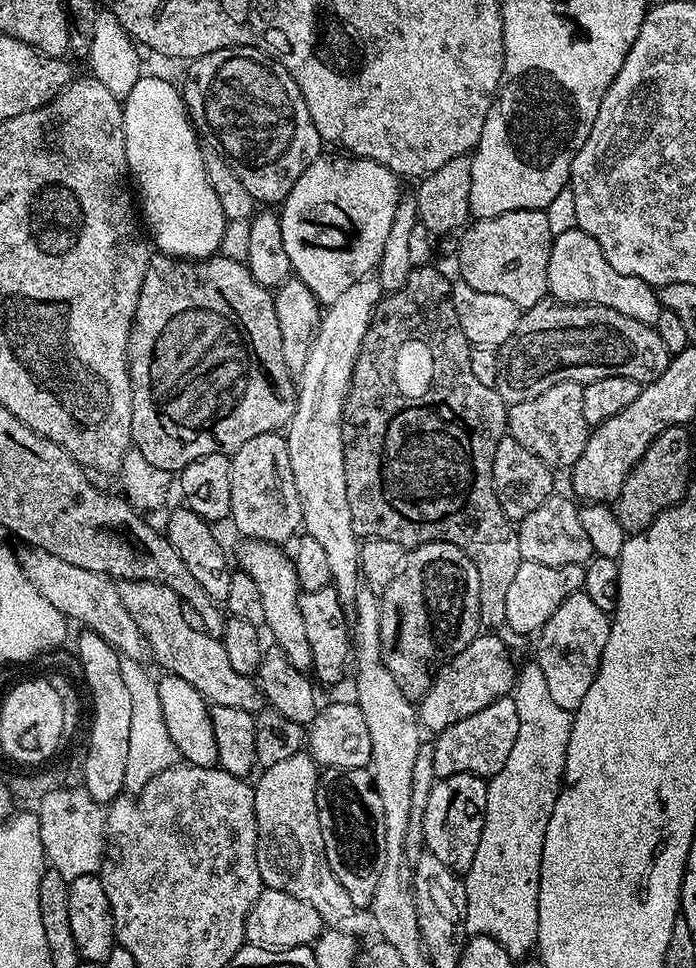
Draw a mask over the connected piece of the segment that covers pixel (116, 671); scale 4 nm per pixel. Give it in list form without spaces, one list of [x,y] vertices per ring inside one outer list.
[[[81,631],[76,640],[78,667],[88,671],[88,680],[96,693],[96,726],[92,736],[92,755],[88,764],[88,785],[96,799],[107,800],[109,796],[119,797],[116,790],[120,780],[126,778],[126,762],[130,750],[134,747],[134,737],[129,733],[128,721],[132,716],[130,690],[126,690],[126,681],[122,678],[120,661],[122,656],[113,647],[111,641],[99,636],[97,632]]]

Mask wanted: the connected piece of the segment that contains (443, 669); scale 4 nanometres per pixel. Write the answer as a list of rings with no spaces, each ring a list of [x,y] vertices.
[[[477,634],[470,646],[439,665],[433,675],[432,684],[426,694],[418,702],[420,723],[432,734],[446,730],[446,726],[454,726],[454,722],[462,722],[462,718],[470,718],[470,714],[478,714],[478,710],[486,710],[490,702],[509,695],[516,684],[517,665],[512,665],[512,656],[508,648],[496,634]]]

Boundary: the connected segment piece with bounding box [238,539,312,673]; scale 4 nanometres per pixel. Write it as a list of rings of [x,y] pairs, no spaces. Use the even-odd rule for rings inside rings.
[[[245,539],[244,545],[240,548],[240,564],[239,571],[250,574],[250,578],[254,578],[254,582],[258,586],[258,591],[262,597],[262,607],[266,614],[263,627],[268,628],[268,632],[272,635],[271,643],[275,647],[280,648],[286,654],[286,658],[290,658],[290,666],[295,666],[299,672],[311,673],[312,659],[310,658],[310,642],[306,642],[306,626],[302,622],[302,610],[300,609],[300,583],[298,582],[298,574],[292,565],[292,557],[279,544],[271,544],[265,540]]]

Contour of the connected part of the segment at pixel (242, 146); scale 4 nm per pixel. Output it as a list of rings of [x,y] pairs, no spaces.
[[[238,46],[238,60],[226,64],[214,84],[214,98],[208,108],[210,118],[204,122],[194,122],[199,135],[207,143],[208,140],[212,143],[209,145],[224,157],[230,170],[238,174],[242,186],[250,190],[255,200],[264,206],[279,205],[290,194],[294,182],[302,178],[306,166],[313,164],[322,154],[320,135],[310,118],[310,110],[306,110],[306,102],[296,80],[284,64],[269,58],[261,49],[250,48],[248,60],[244,60],[244,47]]]

